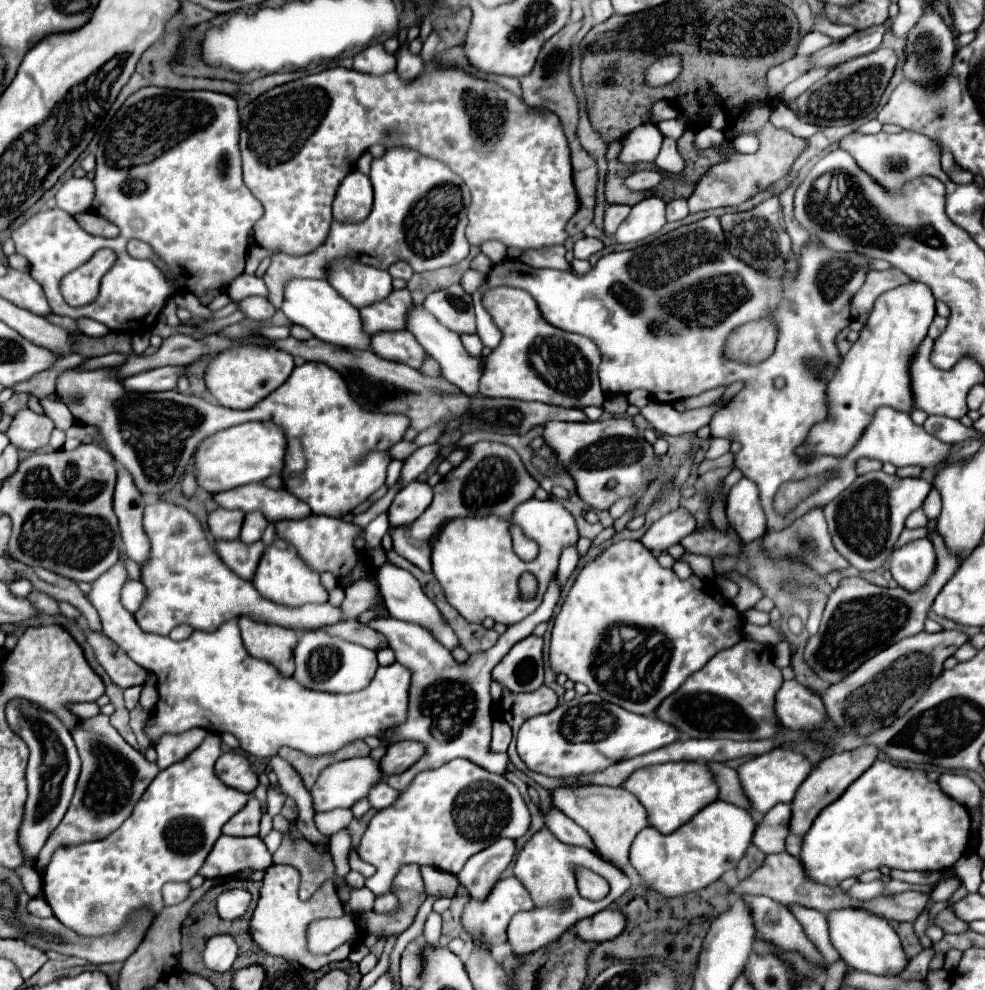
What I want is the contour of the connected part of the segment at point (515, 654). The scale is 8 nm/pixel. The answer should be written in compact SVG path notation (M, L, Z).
M527 636L517 642L507 656L493 668L493 680L499 682L509 692L533 692L543 686L543 638Z

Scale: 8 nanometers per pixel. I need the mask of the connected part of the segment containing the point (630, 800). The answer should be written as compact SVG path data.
M595 784L563 786L551 792L551 802L595 840L597 852L603 860L617 868L629 864L629 846L637 832L647 826L647 812L633 794L623 788L603 788Z

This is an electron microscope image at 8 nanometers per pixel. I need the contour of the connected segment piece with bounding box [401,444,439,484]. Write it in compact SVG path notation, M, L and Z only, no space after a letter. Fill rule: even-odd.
M431 444L431 446L423 446L417 448L403 464L403 484L409 484L415 476L419 476L421 472L425 472L429 468L429 464L437 458L439 454L439 446Z

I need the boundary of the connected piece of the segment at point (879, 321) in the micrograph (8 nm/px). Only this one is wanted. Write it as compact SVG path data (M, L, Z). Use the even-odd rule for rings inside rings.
M923 282L903 284L903 288L893 288L885 292L875 302L871 316L867 318L859 340L843 356L841 366L837 368L833 380L827 386L827 402L831 408L831 420L815 424L805 444L797 450L804 458L813 455L847 454L865 426L869 424L873 412L879 406L891 406L895 410L911 410L915 424L923 424L927 414L911 406L911 388L909 388L909 358L911 352L925 338L927 328L935 316L935 298L933 292Z

